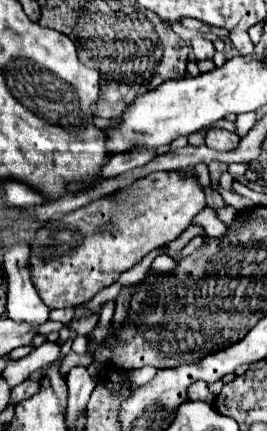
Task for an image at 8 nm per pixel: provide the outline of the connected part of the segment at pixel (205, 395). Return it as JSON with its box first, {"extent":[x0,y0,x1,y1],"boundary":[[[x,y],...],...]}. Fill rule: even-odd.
{"extent":[189,381,215,403],"boundary":[[[197,381],[197,383],[193,383],[193,387],[189,387],[189,399],[191,399],[191,401],[205,401],[205,403],[213,403],[215,395],[209,391],[207,383]]]}

